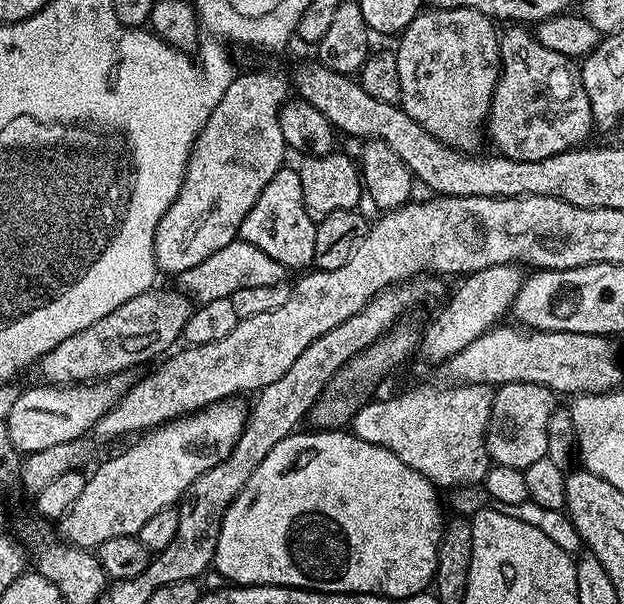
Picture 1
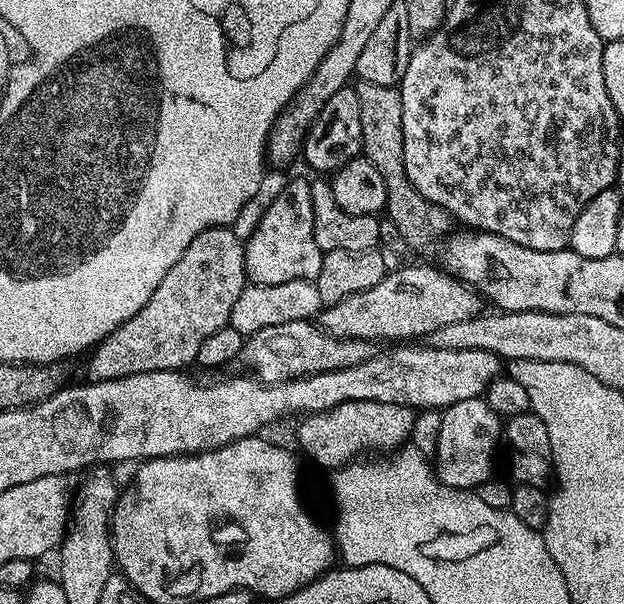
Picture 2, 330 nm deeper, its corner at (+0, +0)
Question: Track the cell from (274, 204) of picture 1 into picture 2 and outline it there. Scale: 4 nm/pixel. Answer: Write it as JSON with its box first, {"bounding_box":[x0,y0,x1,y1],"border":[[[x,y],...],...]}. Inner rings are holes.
{"bounding_box":[244,180,323,286],"border":[[[292,180],[260,216],[256,229],[246,236],[244,243],[245,274],[254,284],[278,286],[295,280],[315,281],[322,270],[323,252],[314,242],[314,202],[310,202],[312,180]]]}

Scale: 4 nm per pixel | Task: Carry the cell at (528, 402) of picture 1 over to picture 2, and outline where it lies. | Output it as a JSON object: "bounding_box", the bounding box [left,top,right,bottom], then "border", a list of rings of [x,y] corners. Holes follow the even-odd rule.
{"bounding_box":[434,396,502,490],"border":[[[475,396],[454,402],[443,409],[434,453],[434,475],[446,486],[475,490],[482,482],[493,479],[492,463],[496,460],[496,443],[502,440],[502,420],[484,398]]]}

